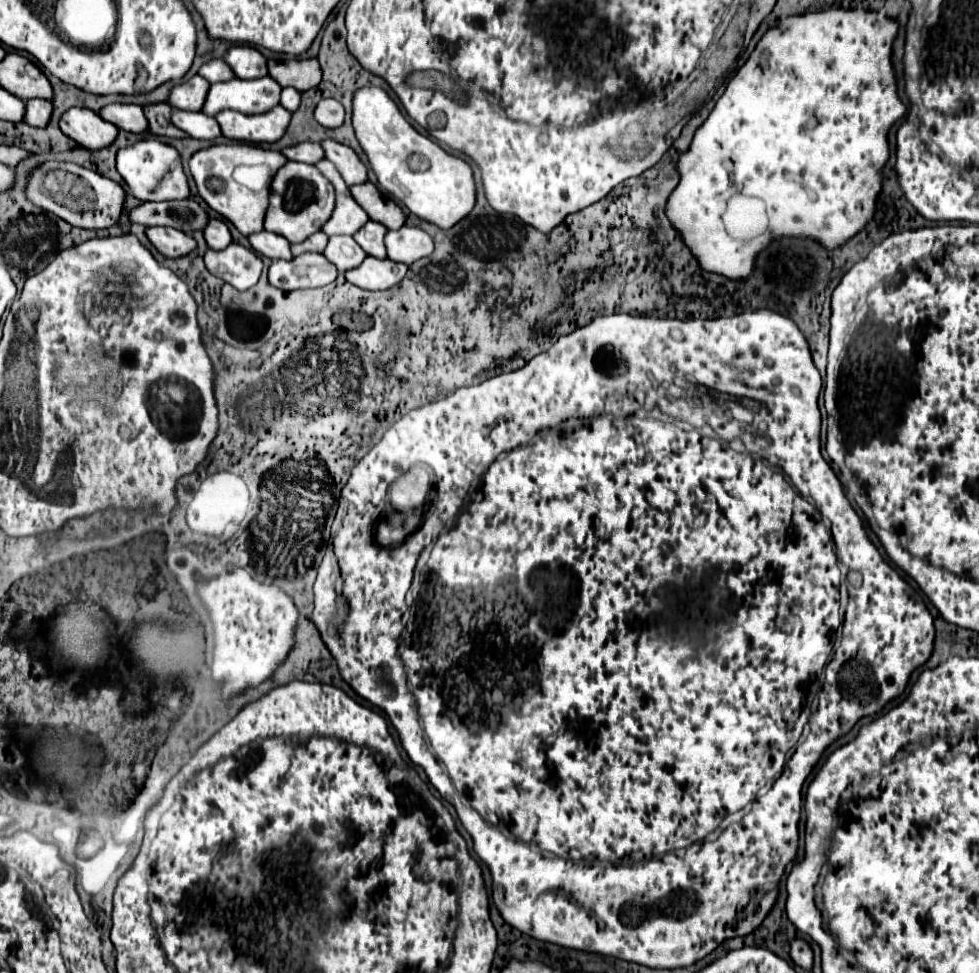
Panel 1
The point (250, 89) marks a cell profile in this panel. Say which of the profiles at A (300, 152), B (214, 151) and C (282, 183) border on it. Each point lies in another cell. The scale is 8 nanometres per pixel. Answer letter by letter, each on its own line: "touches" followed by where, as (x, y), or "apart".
A: apart
B: apart
C: apart

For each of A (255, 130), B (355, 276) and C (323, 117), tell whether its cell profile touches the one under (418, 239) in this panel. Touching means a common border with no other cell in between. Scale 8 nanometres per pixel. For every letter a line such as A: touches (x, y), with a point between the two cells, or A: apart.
A: apart
B: touches (397, 261)
C: apart

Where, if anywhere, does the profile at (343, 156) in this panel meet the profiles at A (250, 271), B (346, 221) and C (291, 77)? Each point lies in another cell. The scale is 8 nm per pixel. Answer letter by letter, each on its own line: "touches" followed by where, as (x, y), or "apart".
A: apart
B: touches (337, 170)
C: apart

